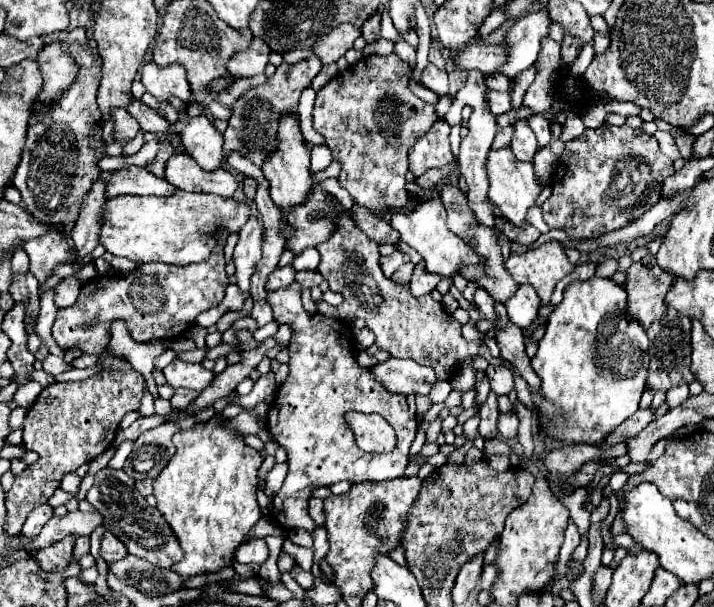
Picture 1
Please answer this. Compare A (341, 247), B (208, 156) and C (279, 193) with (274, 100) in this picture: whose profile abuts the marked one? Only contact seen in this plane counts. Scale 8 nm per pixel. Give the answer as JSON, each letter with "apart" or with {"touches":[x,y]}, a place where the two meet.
{"A":"apart","B":{"touches":[221,148]},"C":{"touches":[276,134]}}

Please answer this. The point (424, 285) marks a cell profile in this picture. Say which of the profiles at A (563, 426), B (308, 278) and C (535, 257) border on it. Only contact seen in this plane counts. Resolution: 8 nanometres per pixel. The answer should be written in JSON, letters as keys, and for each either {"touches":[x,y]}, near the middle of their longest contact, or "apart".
{"A":"apart","B":"apart","C":"apart"}

